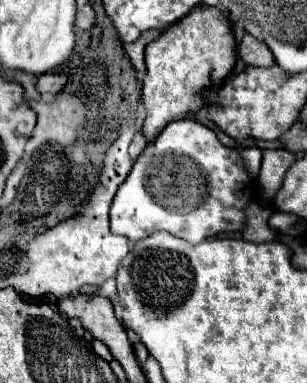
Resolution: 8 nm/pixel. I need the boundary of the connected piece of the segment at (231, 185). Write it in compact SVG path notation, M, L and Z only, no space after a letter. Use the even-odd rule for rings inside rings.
M193 121L169 123L137 157L129 177L111 203L111 233L139 241L155 231L169 231L189 243L199 243L217 233L239 233L245 227L245 207L251 203L251 177L239 165L239 153L225 147L213 129ZM193 195L207 195L205 199ZM179 203L185 203L179 205Z

